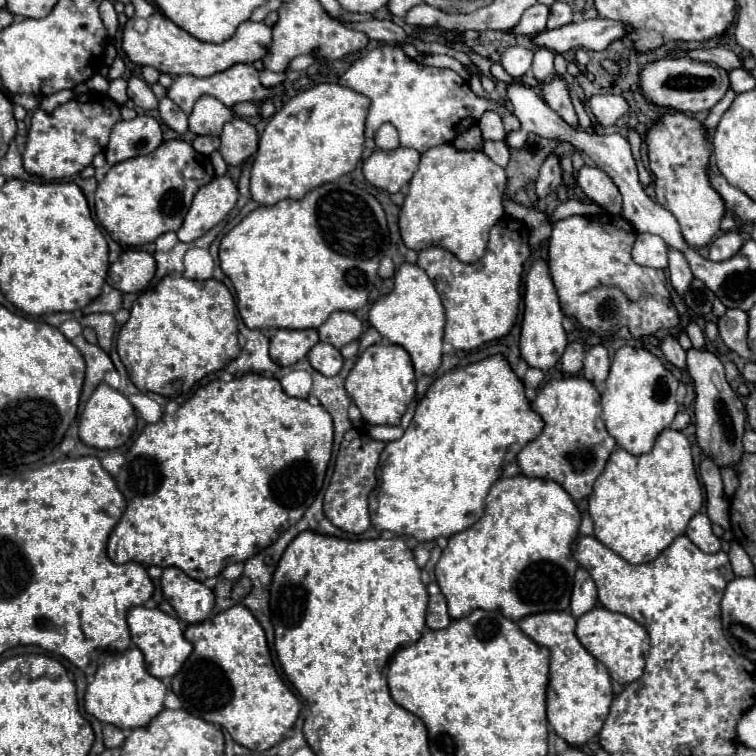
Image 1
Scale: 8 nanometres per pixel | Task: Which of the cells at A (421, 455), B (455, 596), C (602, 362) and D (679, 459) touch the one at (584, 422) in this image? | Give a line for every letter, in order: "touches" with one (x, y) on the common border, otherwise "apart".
A: touches (540, 417)
B: touches (554, 481)
C: touches (590, 381)
D: touches (602, 470)

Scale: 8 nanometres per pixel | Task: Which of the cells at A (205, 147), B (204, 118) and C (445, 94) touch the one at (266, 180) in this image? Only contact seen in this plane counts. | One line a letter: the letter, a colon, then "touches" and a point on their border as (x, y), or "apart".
A: apart
B: apart
C: touches (366, 97)

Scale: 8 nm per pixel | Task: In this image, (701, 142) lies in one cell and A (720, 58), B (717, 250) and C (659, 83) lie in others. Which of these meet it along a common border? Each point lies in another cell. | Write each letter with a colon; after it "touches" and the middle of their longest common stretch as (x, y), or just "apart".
A: apart
B: touches (712, 240)
C: touches (679, 110)

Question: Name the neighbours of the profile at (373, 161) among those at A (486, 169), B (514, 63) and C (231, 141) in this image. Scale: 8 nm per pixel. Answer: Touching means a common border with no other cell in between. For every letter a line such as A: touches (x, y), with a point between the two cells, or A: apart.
A: touches (415, 171)
B: apart
C: apart

